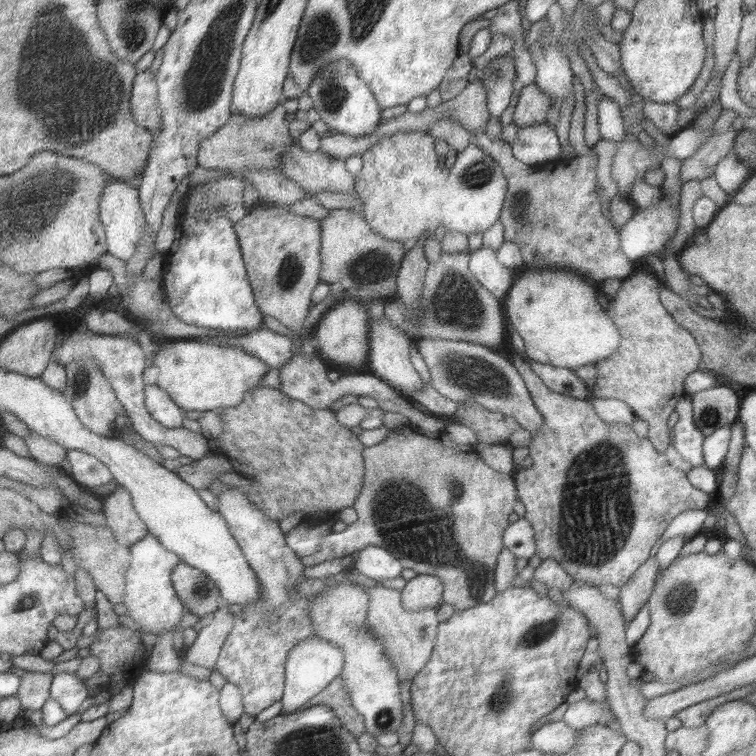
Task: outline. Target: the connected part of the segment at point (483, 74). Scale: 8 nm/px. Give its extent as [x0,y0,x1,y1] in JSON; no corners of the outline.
[475,56,517,118]

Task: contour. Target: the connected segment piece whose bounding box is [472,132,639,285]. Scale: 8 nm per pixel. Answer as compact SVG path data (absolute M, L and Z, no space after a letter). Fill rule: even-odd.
M486 132L472 136L473 144L501 164L505 177L509 181L508 196L505 198L500 221L505 230L505 240L515 242L523 255L523 267L542 268L572 268L582 272L582 276L590 278L596 284L602 284L608 278L618 278L622 281L630 276L638 264L632 262L621 248L621 238L612 227L612 223L604 217L600 203L598 181L596 181L597 157L594 148L583 156L565 159L564 163L552 166L552 170L538 171L536 166L524 164L512 153L512 147L504 139L492 139Z

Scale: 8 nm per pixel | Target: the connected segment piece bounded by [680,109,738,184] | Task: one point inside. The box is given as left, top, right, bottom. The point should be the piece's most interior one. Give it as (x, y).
(702, 164)

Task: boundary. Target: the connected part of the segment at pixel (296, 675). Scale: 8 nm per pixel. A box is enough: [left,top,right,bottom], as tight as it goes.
[282,638,346,713]

